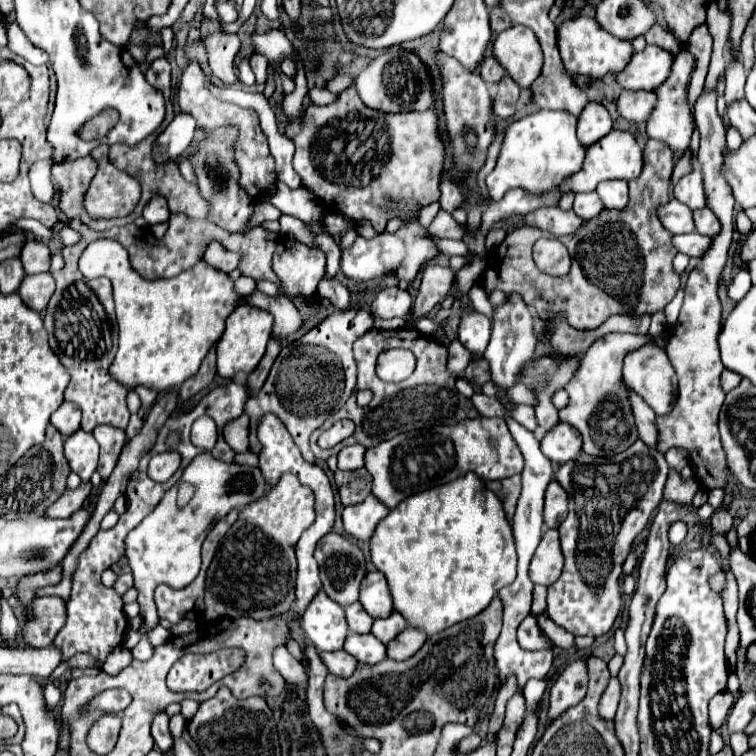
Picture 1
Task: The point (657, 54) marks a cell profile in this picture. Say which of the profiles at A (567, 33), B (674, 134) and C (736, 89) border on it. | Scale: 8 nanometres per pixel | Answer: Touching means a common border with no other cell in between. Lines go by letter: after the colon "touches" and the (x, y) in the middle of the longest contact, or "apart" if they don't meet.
A: touches (625, 64)
B: touches (665, 79)
C: apart

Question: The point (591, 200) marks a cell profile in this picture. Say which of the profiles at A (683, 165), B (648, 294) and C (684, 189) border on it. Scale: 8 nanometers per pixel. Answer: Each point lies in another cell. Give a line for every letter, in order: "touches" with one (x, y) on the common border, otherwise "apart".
A: apart
B: touches (595, 216)
C: apart

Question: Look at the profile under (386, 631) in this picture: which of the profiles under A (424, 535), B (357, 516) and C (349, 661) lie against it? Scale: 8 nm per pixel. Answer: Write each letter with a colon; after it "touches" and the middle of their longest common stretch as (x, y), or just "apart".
A: touches (402, 616)
B: apart
C: apart

